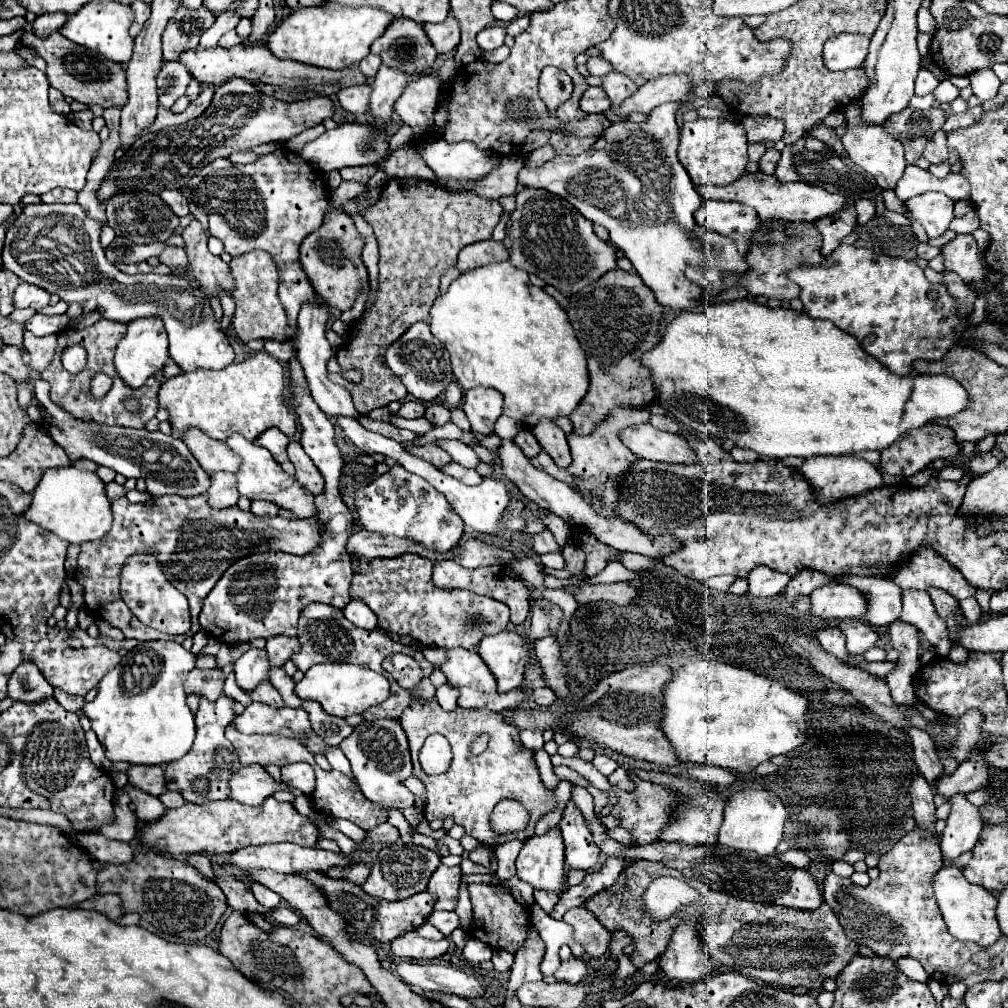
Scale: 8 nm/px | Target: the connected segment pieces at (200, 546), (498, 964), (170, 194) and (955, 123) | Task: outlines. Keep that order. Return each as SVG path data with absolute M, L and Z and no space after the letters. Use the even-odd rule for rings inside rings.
M168 494L150 498L142 504L130 504L126 498L118 498L112 502L112 514L114 522L110 532L100 540L82 544L76 582L84 588L84 602L94 618L106 620L110 626L120 628L124 638L136 640L176 640L182 644L188 636L192 638L200 630L198 614L204 598L232 562L264 550L282 550L302 556L320 542L320 524L314 520L284 520L280 516L264 518L254 516L252 512L242 512L238 506L216 510L208 506L204 494L192 498ZM140 552L166 556L168 582L188 598L192 614L192 628L188 634L170 636L144 626L120 598L120 572L126 560Z
M494 949L491 961L494 970L498 970L498 972L506 972L506 970L510 970L512 964L514 964L514 954L505 950Z
M164 190L164 192L160 192L160 198L168 204L168 208L170 208L176 216L188 216L188 214L190 214L190 204L188 204L188 200L182 196L180 190Z
M982 106L970 108L970 110L962 112L962 114L952 114L952 116L948 116L948 118L946 118L946 122L944 122L942 130L944 130L944 132L950 132L950 130L954 130L954 128L970 126L970 124L974 124L974 122L976 122L976 118L980 118L980 114L982 114Z

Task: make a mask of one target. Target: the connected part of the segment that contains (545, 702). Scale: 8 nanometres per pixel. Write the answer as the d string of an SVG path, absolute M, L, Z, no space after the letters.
M538 688L538 690L534 690L534 694L532 694L532 698L534 698L534 702L538 704L538 706L550 706L554 700L556 700L556 694L550 690L550 688Z

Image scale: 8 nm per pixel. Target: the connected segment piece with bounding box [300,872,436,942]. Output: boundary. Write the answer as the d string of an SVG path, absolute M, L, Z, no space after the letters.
M302 872L300 876L310 880L326 896L328 906L334 912L338 912L346 920L348 926L352 926L358 934L368 934L370 938L374 938L378 942L390 942L390 940L402 936L404 932L420 928L426 922L426 918L430 916L432 906L436 902L436 898L428 892L418 892L416 896L410 896L408 900L386 902L380 898L366 896L358 884L352 884L348 880L332 880L328 876L324 876L322 872Z

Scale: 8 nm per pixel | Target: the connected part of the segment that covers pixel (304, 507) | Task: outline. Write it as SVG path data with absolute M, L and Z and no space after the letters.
M232 434L224 440L228 444L228 448L232 452L236 452L236 456L240 456L242 464L240 464L240 470L236 472L236 488L240 492L240 496L246 496L248 500L268 500L268 502L274 502L278 504L280 508L288 508L292 510L298 518L308 518L314 514L314 502L312 502L312 494L306 492L294 476L288 476L286 472L282 472L280 464L272 458L272 454L254 444L254 442L248 442L244 440L240 434Z

